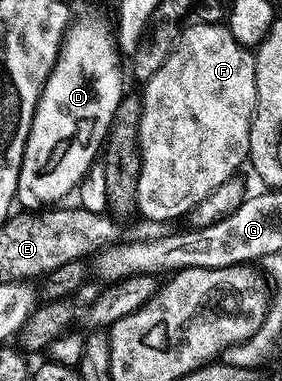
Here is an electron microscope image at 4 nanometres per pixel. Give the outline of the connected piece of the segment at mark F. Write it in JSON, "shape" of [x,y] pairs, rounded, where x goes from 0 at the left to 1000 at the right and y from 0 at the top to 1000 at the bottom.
{"shape":[[[677,60],[645,81],[631,115],[553,197],[496,234],[496,396],[504,436],[482,491],[486,556],[532,580],[617,580],[684,562],[688,549],[812,465],[833,462],[887,409],[887,325],[908,291],[908,176],[897,136],[837,113],[798,63]]]}

